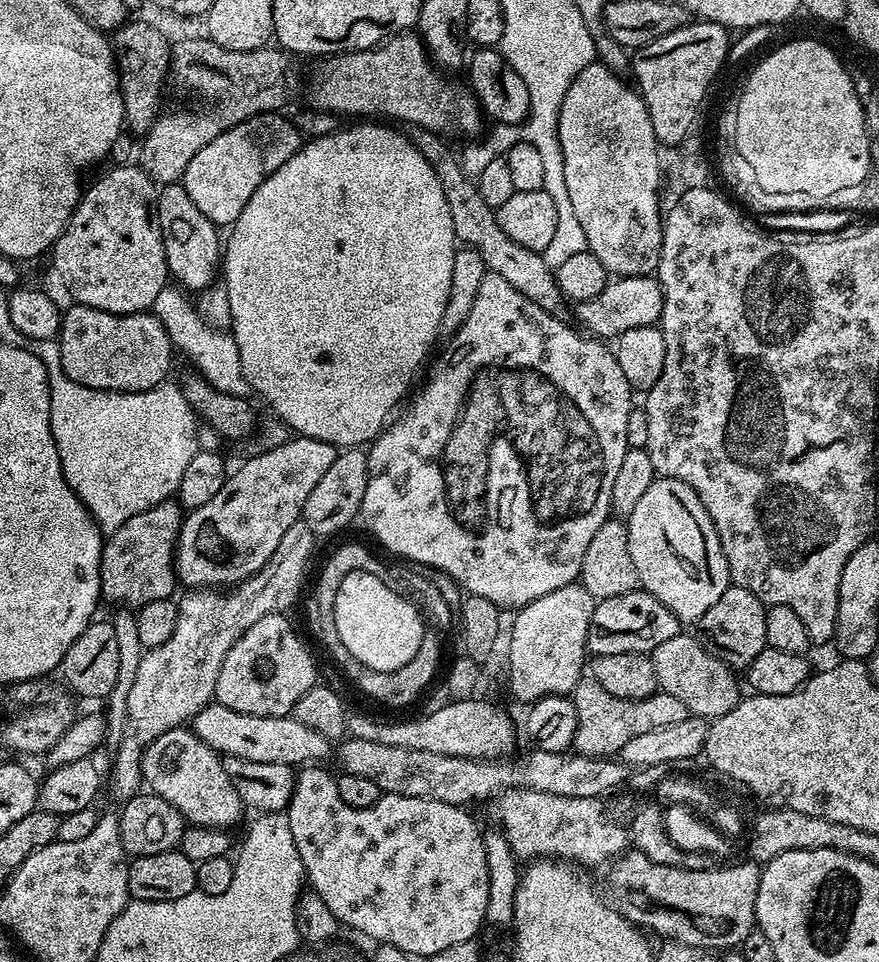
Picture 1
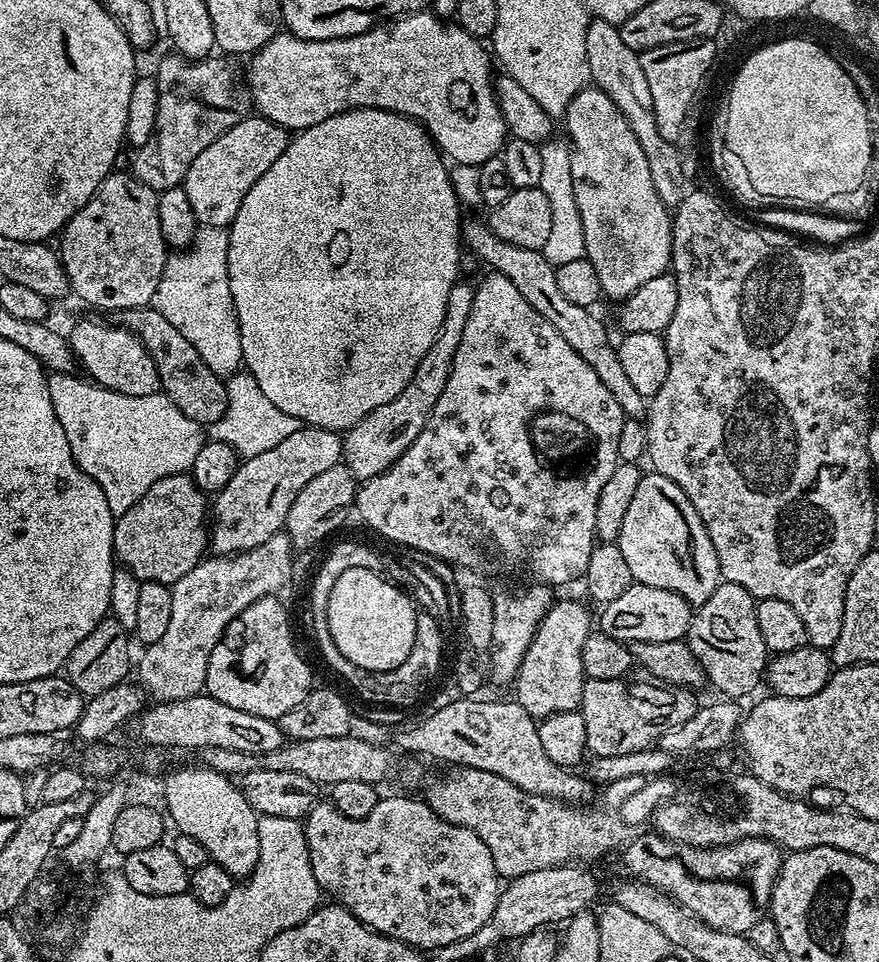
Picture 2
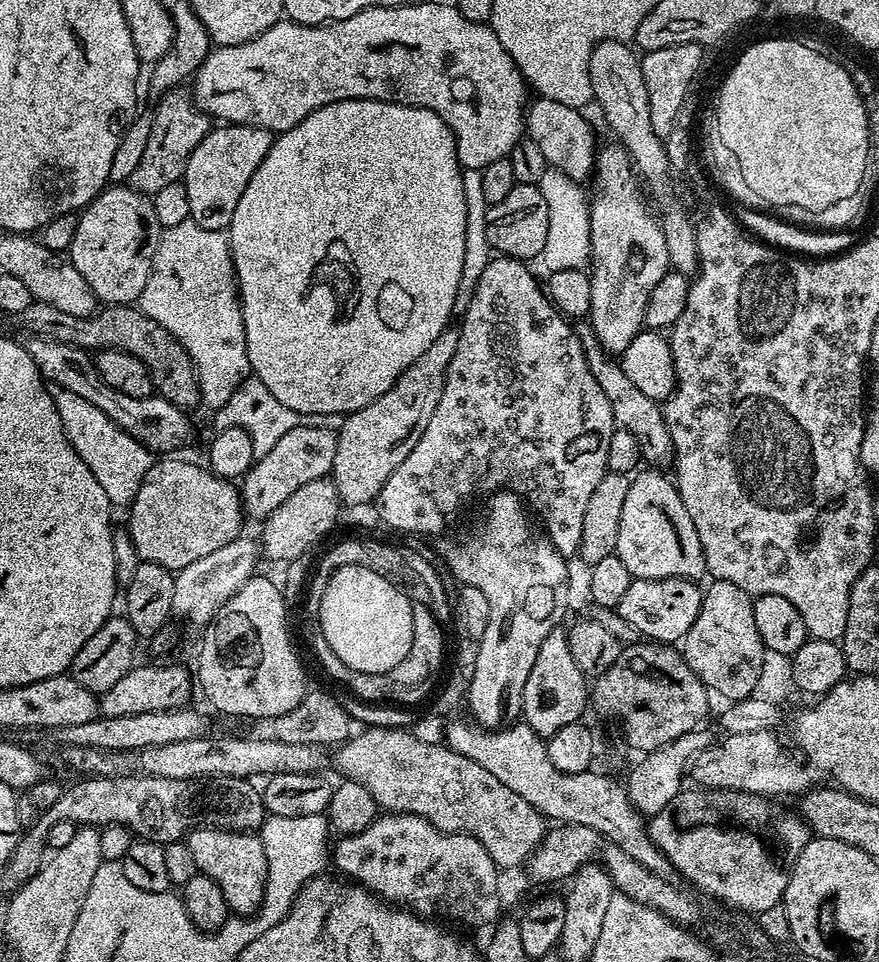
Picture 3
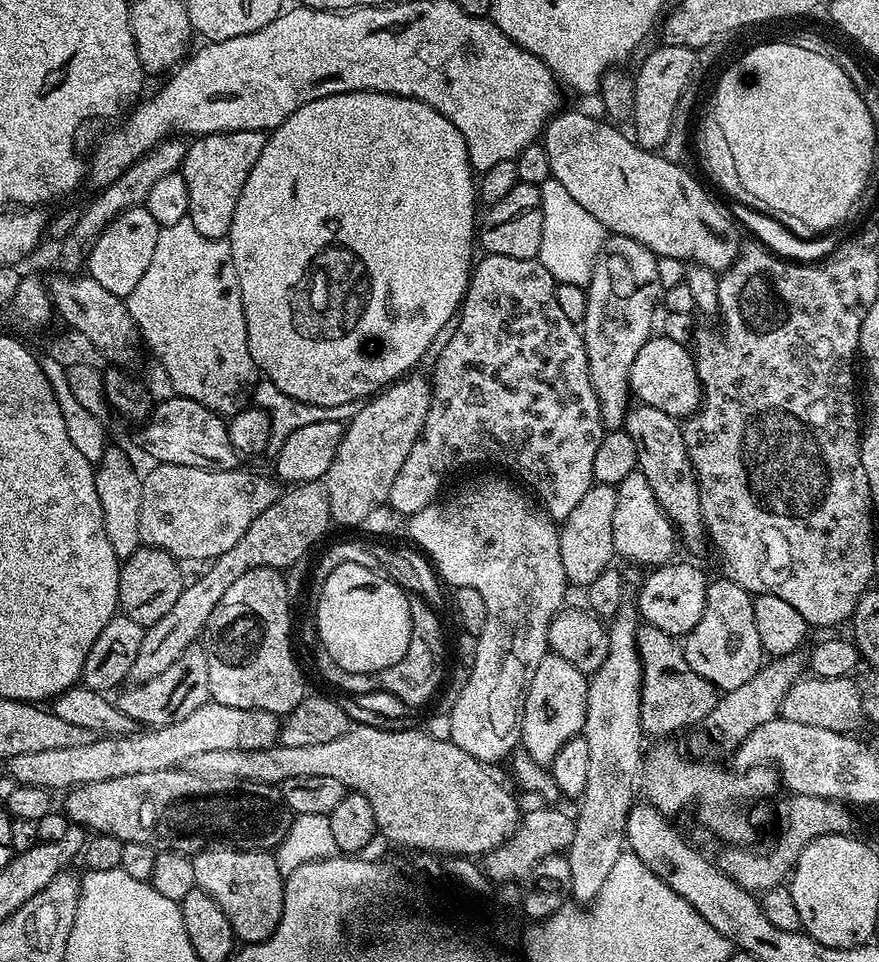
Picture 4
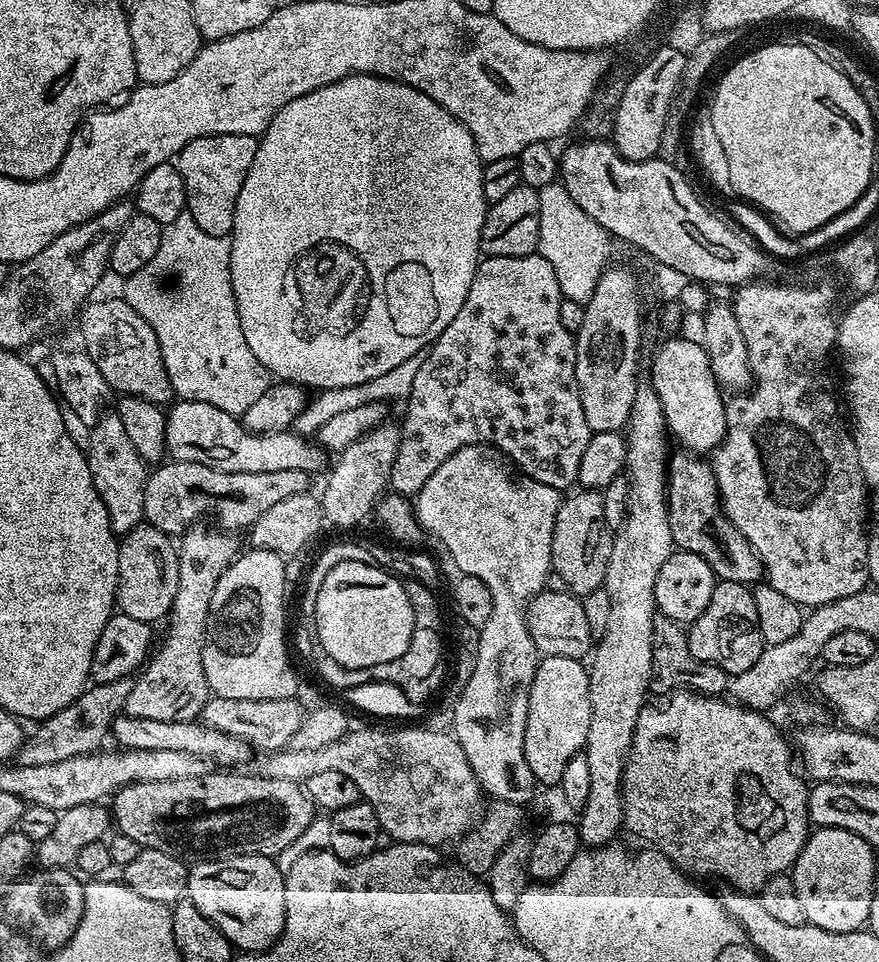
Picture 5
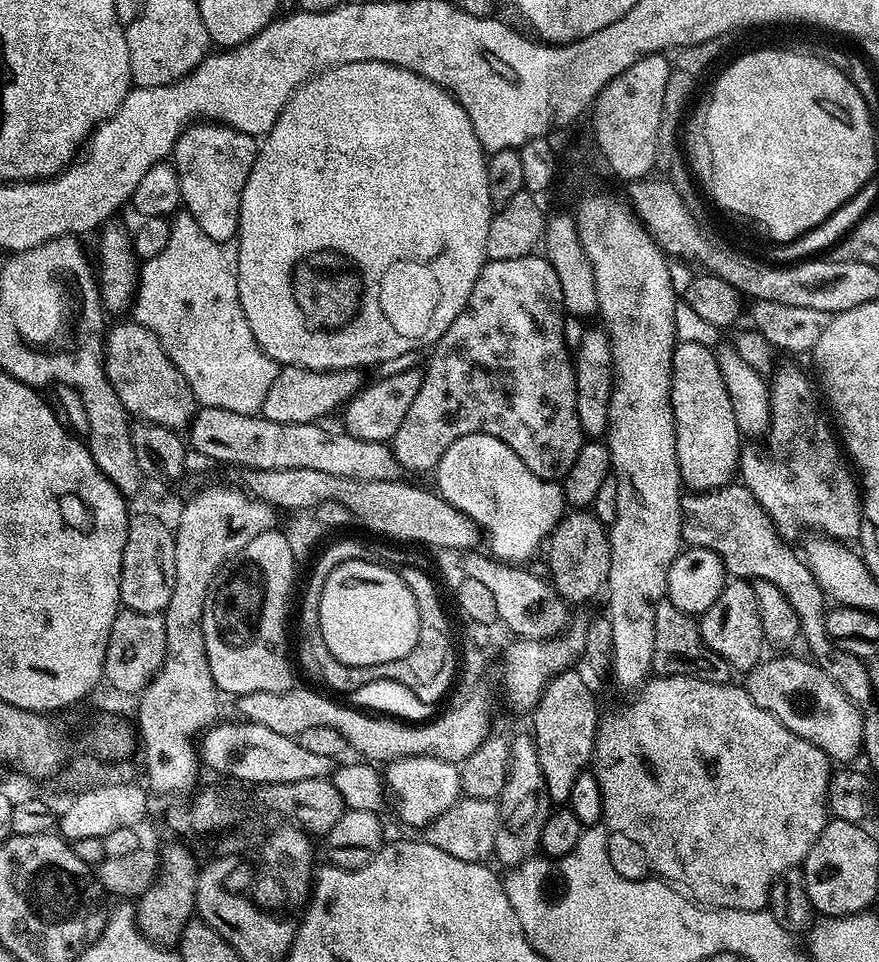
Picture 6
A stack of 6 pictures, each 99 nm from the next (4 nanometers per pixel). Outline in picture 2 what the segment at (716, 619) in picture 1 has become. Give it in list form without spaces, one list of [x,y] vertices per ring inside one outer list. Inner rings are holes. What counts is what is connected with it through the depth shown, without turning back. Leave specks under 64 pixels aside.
[[[722,582],[714,594],[693,611],[686,641],[701,663],[707,683],[712,683],[721,697],[741,698],[765,679],[770,653],[758,630],[756,602],[756,597],[742,586]]]

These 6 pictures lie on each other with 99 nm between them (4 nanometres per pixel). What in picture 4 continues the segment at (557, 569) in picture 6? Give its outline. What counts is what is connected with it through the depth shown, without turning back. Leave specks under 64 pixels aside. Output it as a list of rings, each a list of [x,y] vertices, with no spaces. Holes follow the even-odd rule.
[[[593,483],[590,490],[574,506],[574,511],[559,525],[560,553],[562,566],[573,585],[586,586],[602,574],[614,560],[614,506],[618,503],[618,494],[611,484]]]

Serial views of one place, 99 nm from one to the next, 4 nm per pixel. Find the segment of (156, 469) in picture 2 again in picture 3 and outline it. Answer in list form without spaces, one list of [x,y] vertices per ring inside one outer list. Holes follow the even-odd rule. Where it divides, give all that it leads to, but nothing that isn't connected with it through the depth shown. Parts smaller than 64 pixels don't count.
[[[48,384],[48,392],[54,398],[54,406],[58,406],[58,418],[62,418],[62,430],[66,430],[66,438],[70,438],[70,446],[90,466],[90,474],[98,478],[98,486],[106,490],[106,498],[113,506],[131,505],[138,494],[138,486],[142,486],[142,478],[154,463],[153,453],[145,444],[140,444],[133,436],[126,434],[122,426],[118,426],[98,406],[86,402],[86,398],[78,398],[70,390],[60,388],[57,384]]]

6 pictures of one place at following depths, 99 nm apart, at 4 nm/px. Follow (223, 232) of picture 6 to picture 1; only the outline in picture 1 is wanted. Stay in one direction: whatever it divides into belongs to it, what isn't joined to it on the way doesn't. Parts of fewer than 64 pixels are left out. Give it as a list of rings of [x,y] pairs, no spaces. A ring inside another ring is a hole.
[[[279,111],[260,112],[257,116],[246,118],[232,128],[227,128],[214,142],[202,146],[194,158],[190,158],[190,166],[186,166],[182,181],[186,194],[194,201],[194,206],[210,218],[217,226],[230,226],[242,214],[246,202],[250,202],[254,190],[262,186],[262,182],[282,162],[290,159],[301,146],[302,133],[291,119],[280,116]]]

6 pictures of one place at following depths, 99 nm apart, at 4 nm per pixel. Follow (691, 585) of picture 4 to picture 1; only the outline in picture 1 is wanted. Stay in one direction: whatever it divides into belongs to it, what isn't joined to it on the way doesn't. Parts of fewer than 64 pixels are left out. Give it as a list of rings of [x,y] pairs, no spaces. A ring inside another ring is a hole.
[[[637,590],[618,594],[618,598],[606,598],[597,603],[590,618],[588,650],[592,656],[627,652],[650,654],[656,646],[681,632],[681,621],[676,619],[669,608],[662,606],[662,602],[658,602],[658,598],[654,598],[650,593]]]

